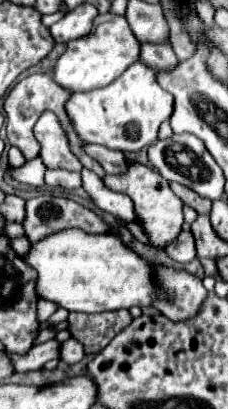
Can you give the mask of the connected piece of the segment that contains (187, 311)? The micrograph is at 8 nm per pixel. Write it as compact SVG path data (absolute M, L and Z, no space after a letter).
M158 265L158 289L166 291L172 297L172 303L156 301L154 307L160 309L172 321L188 321L190 317L198 315L202 301L206 299L206 289L196 275L186 271L168 269Z

